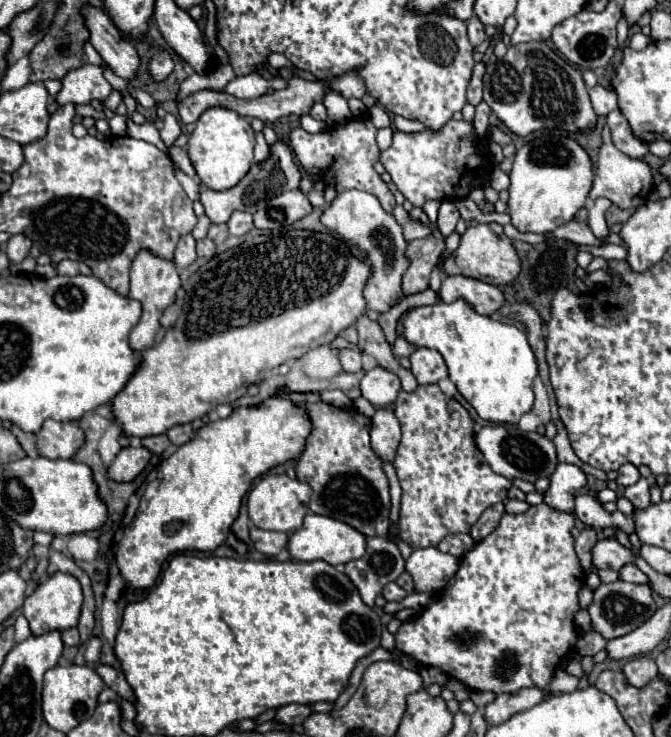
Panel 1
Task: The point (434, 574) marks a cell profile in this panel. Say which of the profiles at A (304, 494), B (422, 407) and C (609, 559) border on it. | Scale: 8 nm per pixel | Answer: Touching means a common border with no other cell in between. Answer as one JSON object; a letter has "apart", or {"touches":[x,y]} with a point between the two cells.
{"A":"apart","B":{"touches":[424,547]},"C":"apart"}

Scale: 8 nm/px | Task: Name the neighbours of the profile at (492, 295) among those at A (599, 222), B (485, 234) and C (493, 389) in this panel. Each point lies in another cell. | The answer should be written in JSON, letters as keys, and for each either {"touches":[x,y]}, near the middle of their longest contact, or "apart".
{"A":"apart","B":{"touches":[476,279]},"C":{"touches":[466,303]}}

